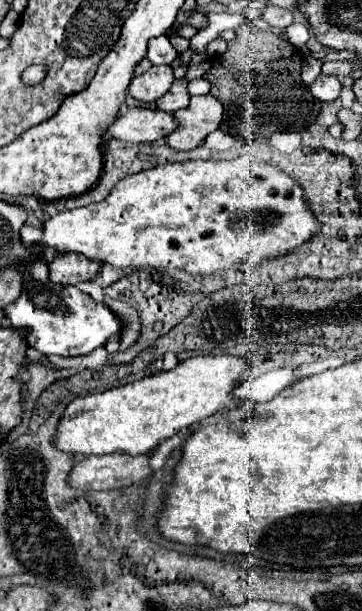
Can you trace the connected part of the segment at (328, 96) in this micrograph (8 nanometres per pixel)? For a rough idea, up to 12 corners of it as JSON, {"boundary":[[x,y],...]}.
{"boundary":[[320,75],[310,93],[322,101],[338,99],[342,83]]}

